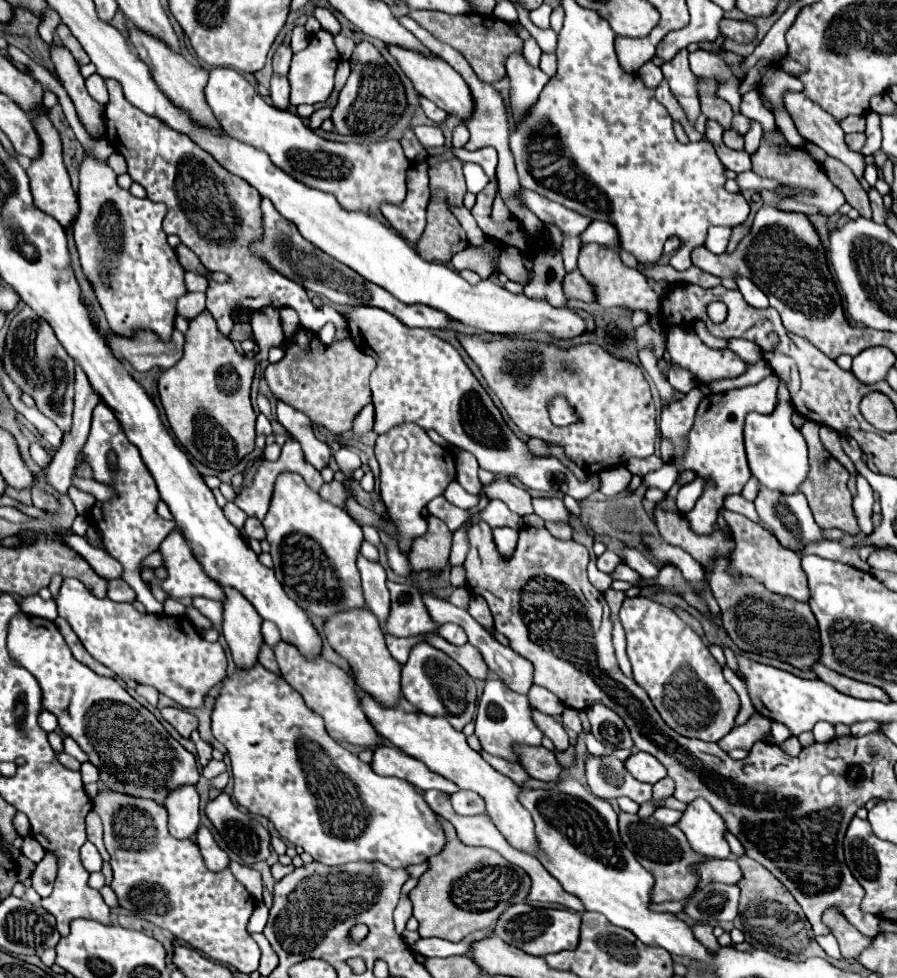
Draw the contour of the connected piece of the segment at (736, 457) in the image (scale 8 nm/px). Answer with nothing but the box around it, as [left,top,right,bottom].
[644,375,778,535]

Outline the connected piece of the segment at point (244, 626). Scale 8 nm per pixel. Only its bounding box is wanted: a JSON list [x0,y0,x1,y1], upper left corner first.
[222,587,262,667]

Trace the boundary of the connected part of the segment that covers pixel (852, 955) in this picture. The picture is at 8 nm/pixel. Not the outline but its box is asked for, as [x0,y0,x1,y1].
[824,909,872,959]

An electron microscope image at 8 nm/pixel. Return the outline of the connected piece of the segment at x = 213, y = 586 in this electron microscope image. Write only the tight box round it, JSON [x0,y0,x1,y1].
[160,531,220,601]

